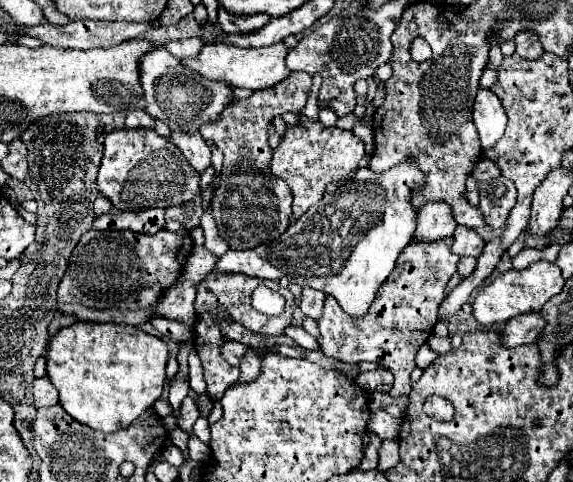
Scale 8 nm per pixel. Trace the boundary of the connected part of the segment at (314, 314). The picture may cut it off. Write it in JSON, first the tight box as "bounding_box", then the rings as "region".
{"bounding_box":[300,288,324,320],"region":[[[304,288],[302,290],[302,300],[300,300],[300,310],[312,318],[312,320],[320,320],[322,316],[322,304],[324,304],[324,294],[318,292],[318,290],[312,290],[312,288]]]}

